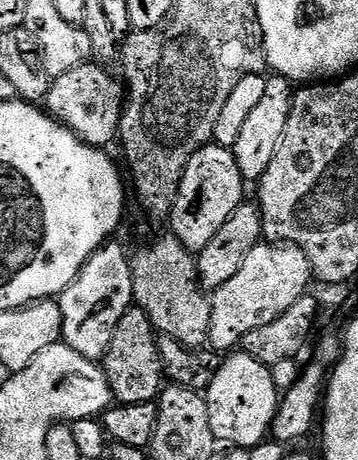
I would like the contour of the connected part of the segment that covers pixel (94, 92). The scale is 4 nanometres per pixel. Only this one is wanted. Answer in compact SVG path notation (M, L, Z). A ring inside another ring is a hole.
M89 62L70 70L70 74L62 74L53 79L46 108L60 123L95 148L107 149L108 143L117 139L120 131L120 117L124 114L126 88L119 79L116 80L107 72L100 62Z

